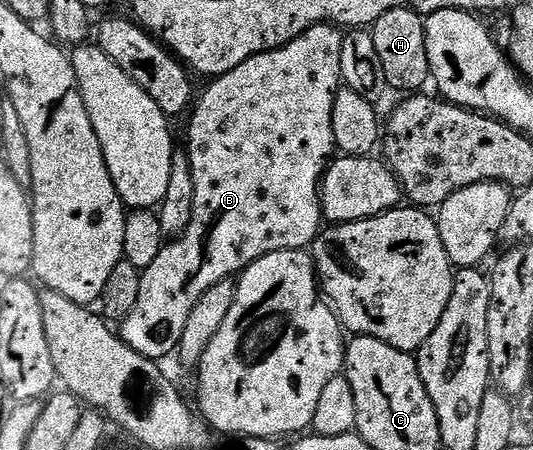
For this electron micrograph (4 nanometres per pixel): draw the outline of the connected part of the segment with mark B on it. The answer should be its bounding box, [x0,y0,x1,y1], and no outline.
[118,24,345,362]

